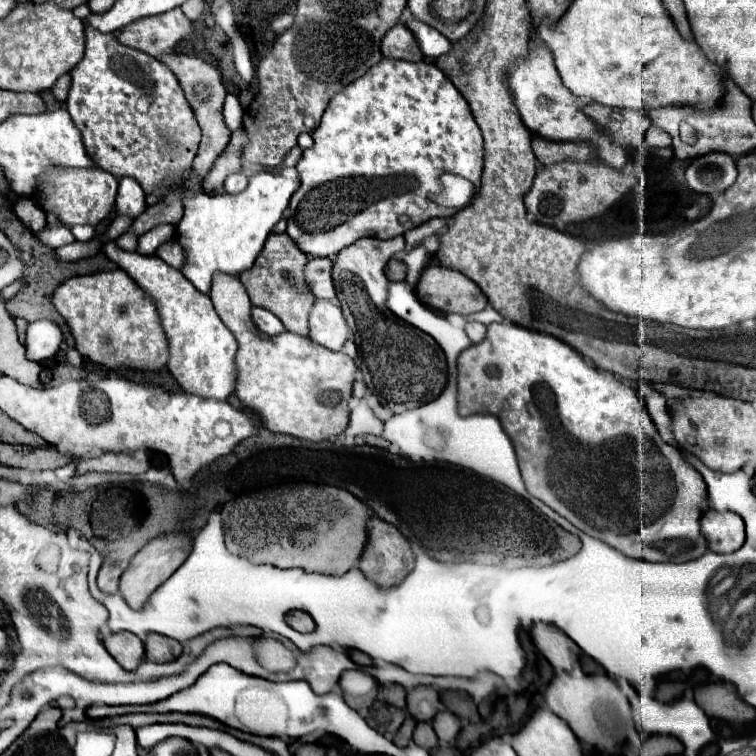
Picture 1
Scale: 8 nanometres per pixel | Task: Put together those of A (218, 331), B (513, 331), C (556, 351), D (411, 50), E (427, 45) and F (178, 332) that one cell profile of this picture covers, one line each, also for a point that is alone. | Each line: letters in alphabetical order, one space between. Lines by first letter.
A F
B C
D
E

